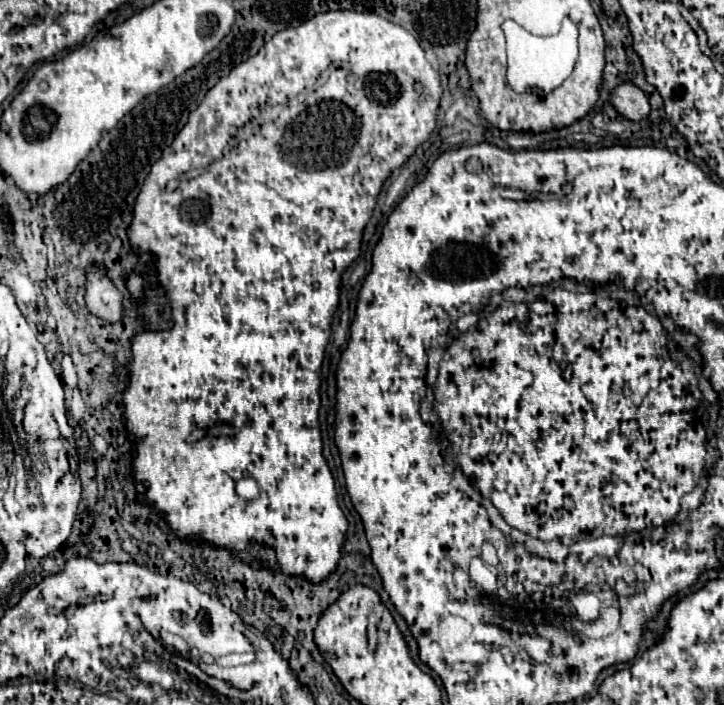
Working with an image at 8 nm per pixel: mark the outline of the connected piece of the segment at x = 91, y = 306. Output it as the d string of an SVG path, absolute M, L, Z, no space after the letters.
M100 268L90 270L86 286L86 306L92 314L106 322L118 322L122 316L122 294Z

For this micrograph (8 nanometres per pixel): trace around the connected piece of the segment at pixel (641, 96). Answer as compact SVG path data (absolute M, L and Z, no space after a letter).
M622 84L612 92L614 108L628 120L644 120L650 114L646 94L634 84Z

